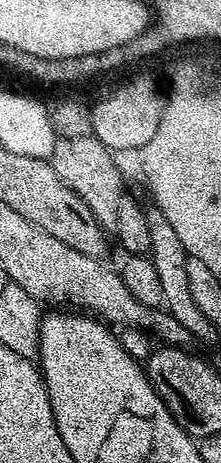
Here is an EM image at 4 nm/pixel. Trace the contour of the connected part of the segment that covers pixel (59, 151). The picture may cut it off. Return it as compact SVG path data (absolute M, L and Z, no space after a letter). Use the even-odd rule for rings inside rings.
M88 134L58 138L51 159L55 172L87 203L101 226L106 228L116 227L121 199L127 194L121 183L121 170L113 158L116 158L114 151L107 149L92 134Z

